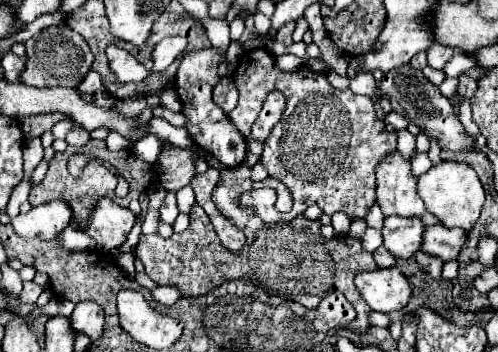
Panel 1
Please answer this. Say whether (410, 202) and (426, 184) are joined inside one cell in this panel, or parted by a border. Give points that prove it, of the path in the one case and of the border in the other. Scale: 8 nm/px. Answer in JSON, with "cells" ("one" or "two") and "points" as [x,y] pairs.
{"cells":"two","points":[[416,178],[417,194],[423,199],[423,202],[425,203],[425,208],[431,214],[434,214],[439,219],[439,223]]}

